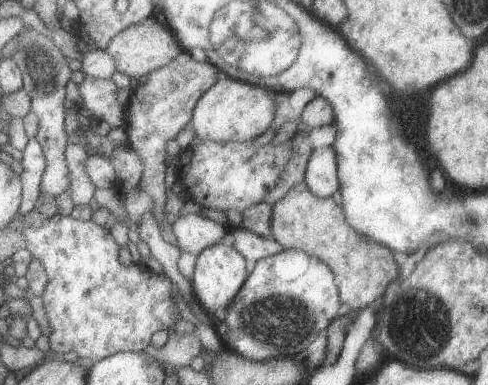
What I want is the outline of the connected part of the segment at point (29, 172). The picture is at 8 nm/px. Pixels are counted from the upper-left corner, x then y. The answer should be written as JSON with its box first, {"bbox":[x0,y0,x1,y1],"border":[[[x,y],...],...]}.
{"bbox":[19,137,49,216],"border":[[[37,137],[31,138],[26,151],[23,151],[19,166],[25,185],[24,201],[19,216],[26,215],[36,207],[36,200],[41,193],[41,185],[49,166],[46,150]]]}

